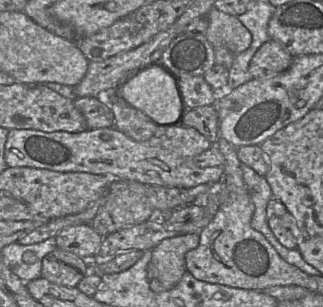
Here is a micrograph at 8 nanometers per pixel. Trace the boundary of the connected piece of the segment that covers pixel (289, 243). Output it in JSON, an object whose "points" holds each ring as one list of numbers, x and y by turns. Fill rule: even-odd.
{"points":[[275,198,269,200,266,218,268,226,281,245,287,249,297,248,295,219,281,201]]}

